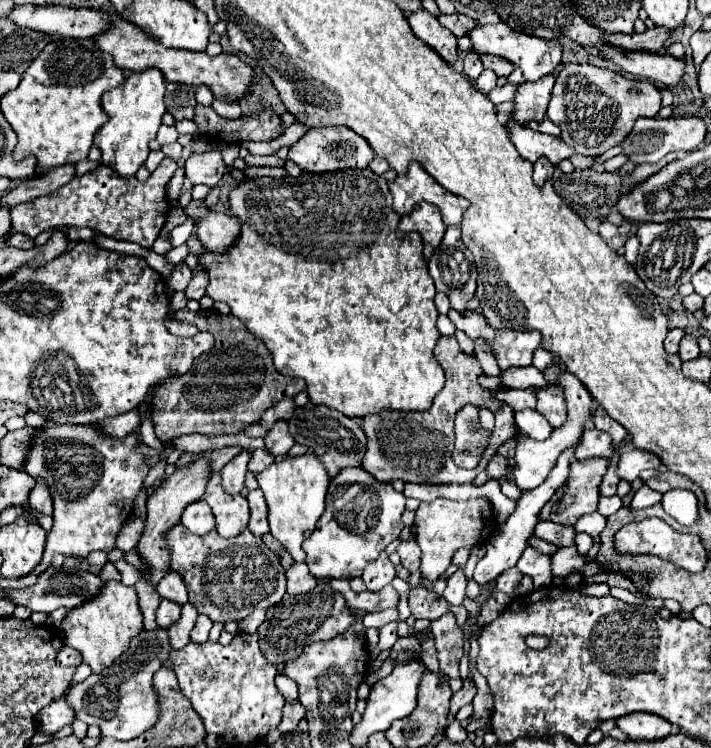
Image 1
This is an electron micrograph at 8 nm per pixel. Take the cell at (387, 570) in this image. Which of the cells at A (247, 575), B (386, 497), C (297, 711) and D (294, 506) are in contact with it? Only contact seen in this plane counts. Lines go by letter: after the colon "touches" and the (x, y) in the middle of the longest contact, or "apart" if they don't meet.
A: apart
B: touches (371, 562)
C: apart
D: apart

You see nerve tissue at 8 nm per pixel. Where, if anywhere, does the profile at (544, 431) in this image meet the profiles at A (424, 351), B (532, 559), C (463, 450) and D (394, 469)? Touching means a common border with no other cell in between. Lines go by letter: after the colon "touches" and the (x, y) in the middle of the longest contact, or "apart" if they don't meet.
A: apart
B: apart
C: apart
D: touches (515, 421)

